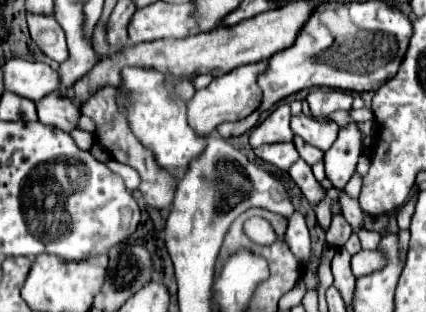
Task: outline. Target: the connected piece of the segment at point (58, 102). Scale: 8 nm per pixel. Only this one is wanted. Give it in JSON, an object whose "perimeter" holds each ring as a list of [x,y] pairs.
{"perimeter":[[[52,92],[44,96],[40,102],[36,102],[36,110],[38,110],[38,120],[42,124],[56,126],[64,132],[72,132],[74,128],[78,128],[78,120],[82,116],[82,112],[78,112],[78,106],[62,98],[58,92]]]}

